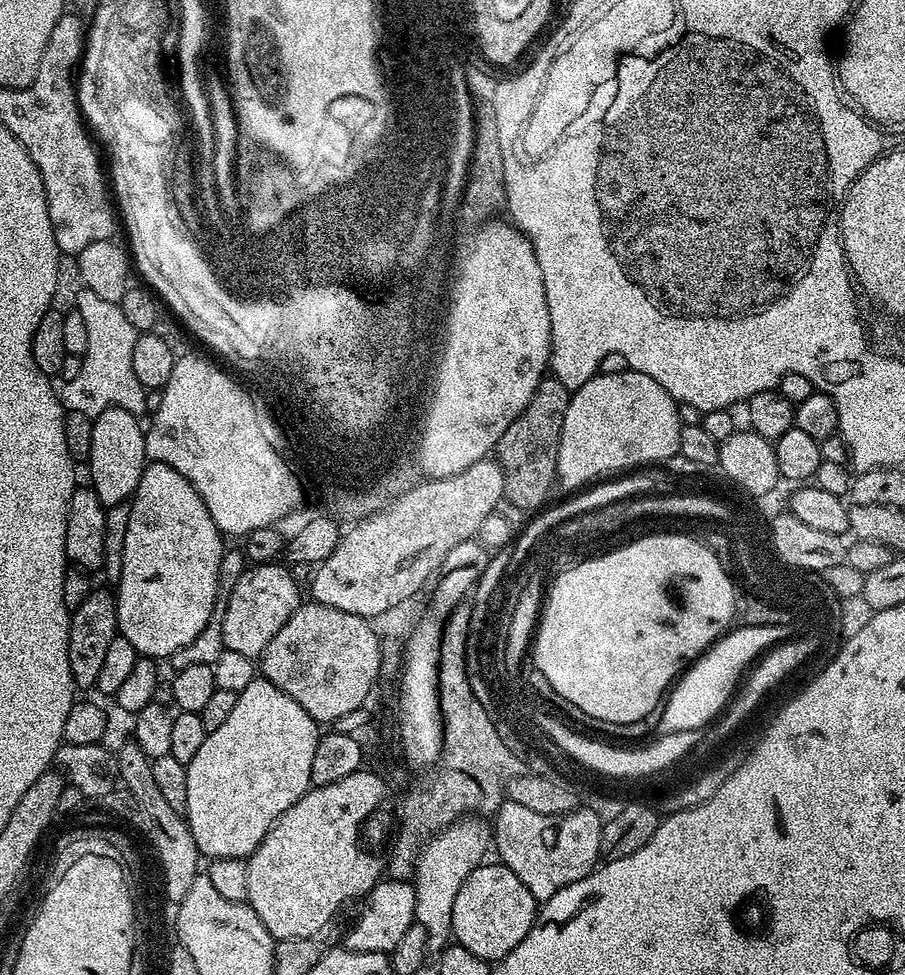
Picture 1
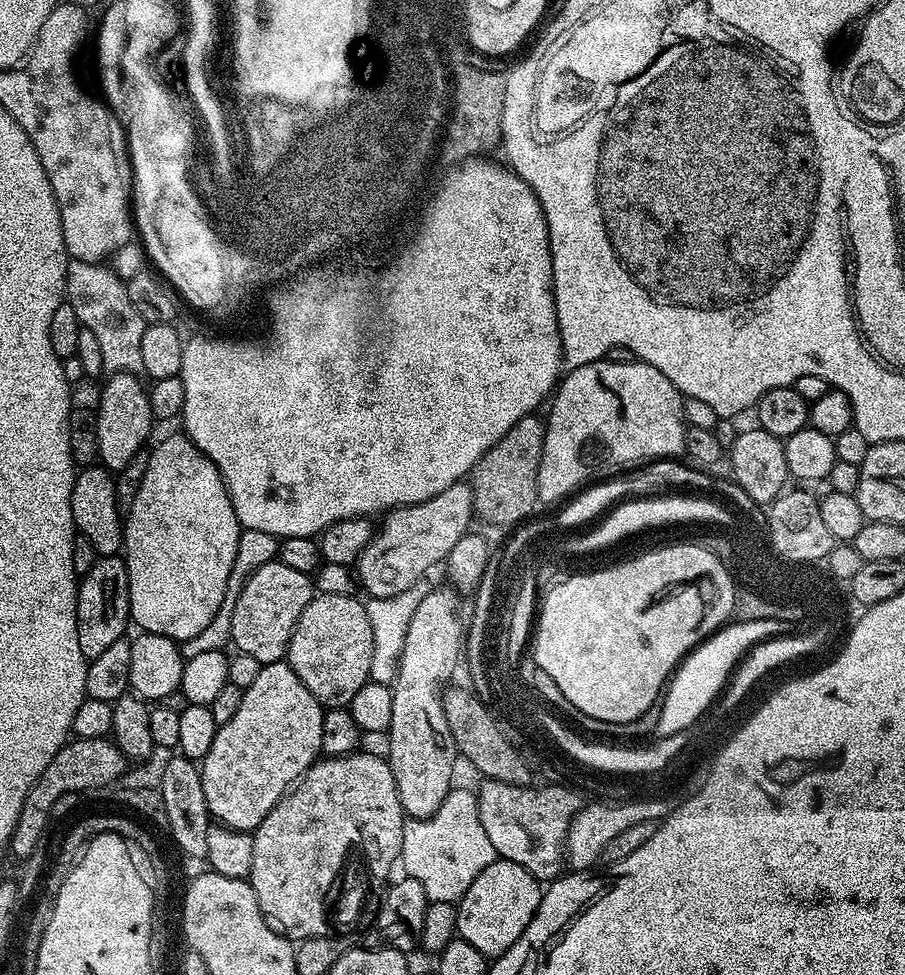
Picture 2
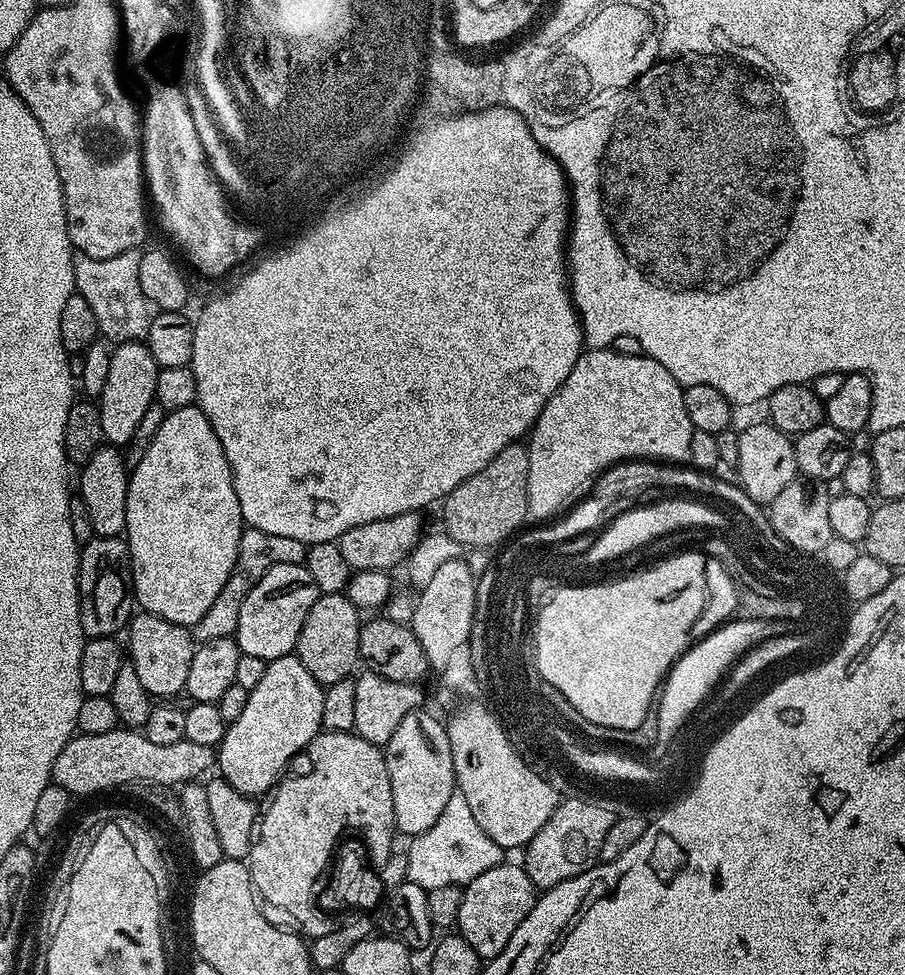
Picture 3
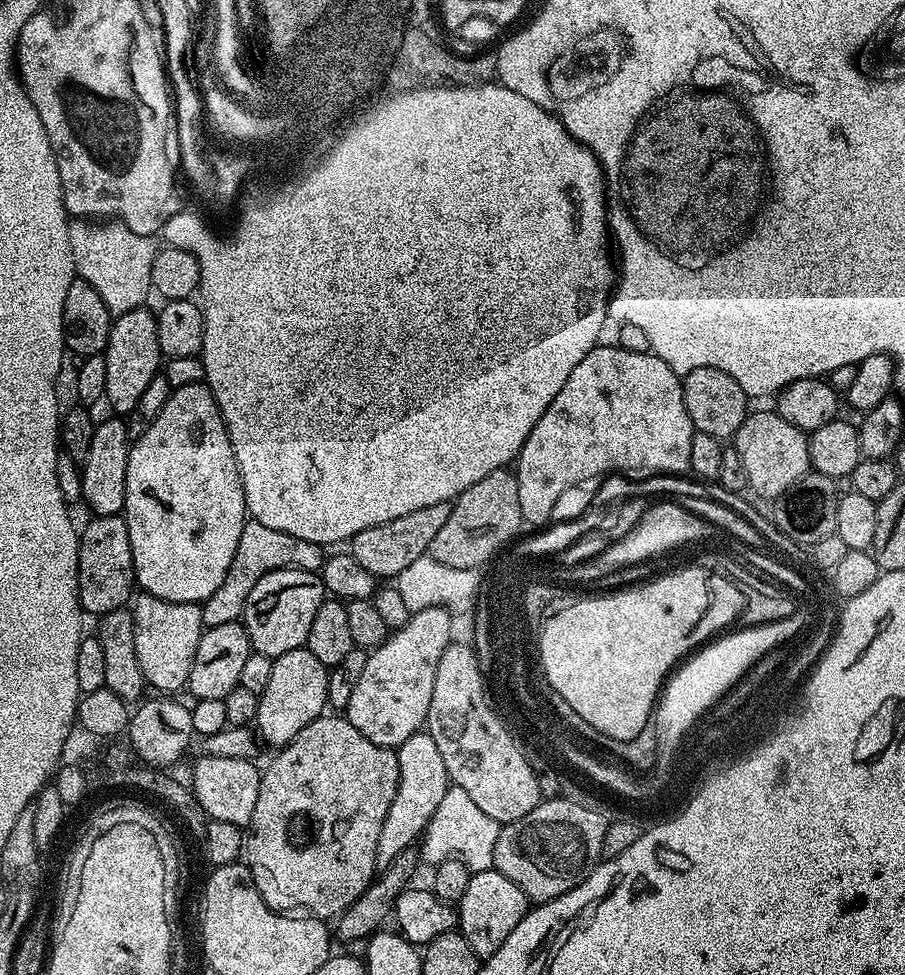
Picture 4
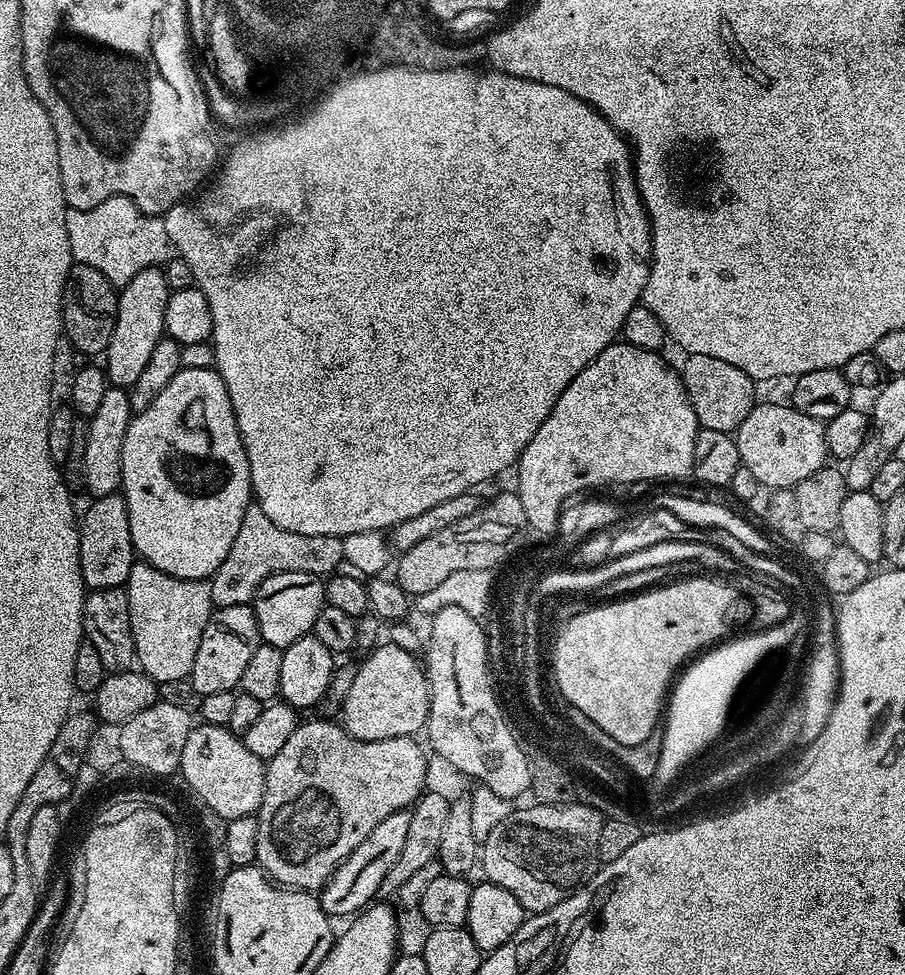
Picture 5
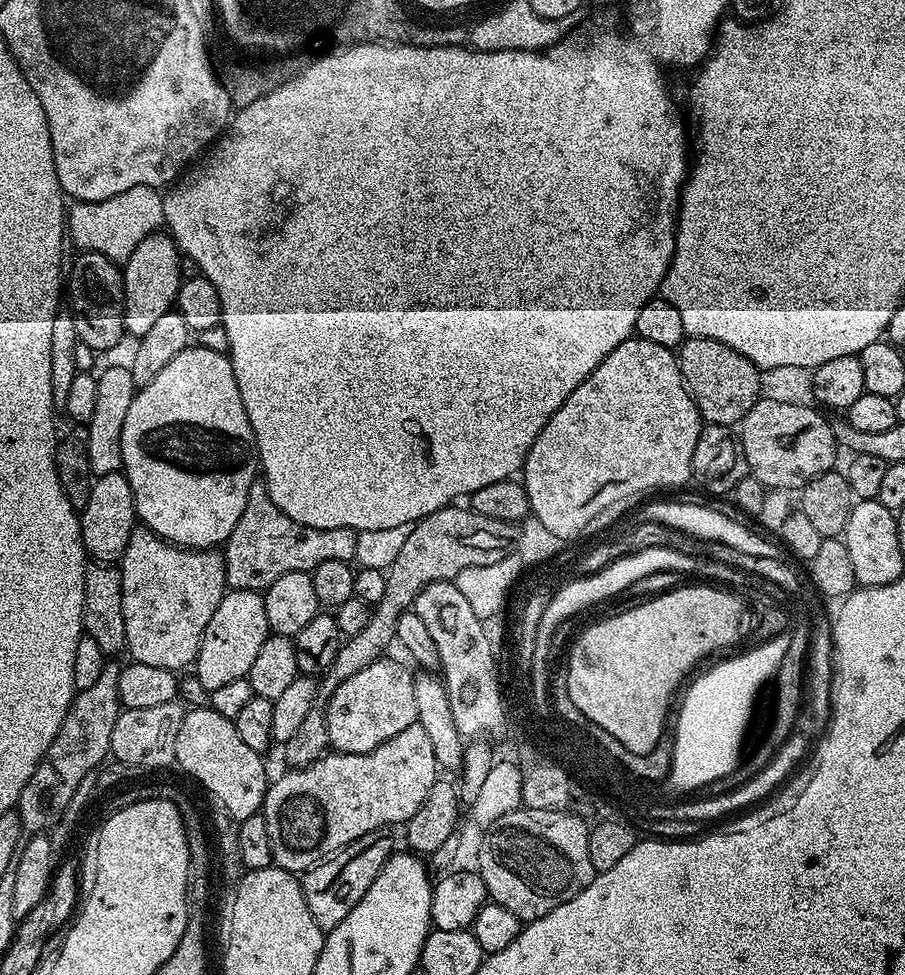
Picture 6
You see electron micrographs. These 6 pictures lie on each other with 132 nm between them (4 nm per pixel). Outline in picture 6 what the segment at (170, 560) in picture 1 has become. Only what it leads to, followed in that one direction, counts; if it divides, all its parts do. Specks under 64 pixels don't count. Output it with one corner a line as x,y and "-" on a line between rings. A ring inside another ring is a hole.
189,346
160,371
158,378
154,378
154,382
139,389
135,398
130,402
130,410
126,413
126,422
122,422
122,462
124,463
122,471
130,482
130,490
134,494
136,503
136,514
143,527
150,529
154,535
161,536
169,544
179,544
181,548
212,550
223,545
224,541
230,538
234,526
238,526
238,518
242,518
242,510
246,510
246,498
250,494
250,486
258,479
256,435
250,426
246,406
242,406
242,394
238,390
238,382
234,378
231,359
218,354
218,350

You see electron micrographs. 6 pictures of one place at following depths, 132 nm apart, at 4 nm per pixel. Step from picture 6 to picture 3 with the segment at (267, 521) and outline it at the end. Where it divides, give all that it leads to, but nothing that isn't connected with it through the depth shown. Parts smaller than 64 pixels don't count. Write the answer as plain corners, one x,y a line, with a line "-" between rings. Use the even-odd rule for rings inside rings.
245,527
242,538
238,542
238,558
234,562
234,570
230,570
230,578
226,578
226,586
222,586
218,598
214,598
214,602
207,608
206,614
202,614
202,618
198,618
198,622
191,625
193,641
197,645
201,645
206,642
214,642
214,638
235,637
238,613
242,611
242,602
246,602
246,594
250,594
250,590
254,590
254,586
258,586
262,574
266,574
266,570
279,564
303,564
305,555
306,545
298,538
285,538
283,534
266,534
266,530

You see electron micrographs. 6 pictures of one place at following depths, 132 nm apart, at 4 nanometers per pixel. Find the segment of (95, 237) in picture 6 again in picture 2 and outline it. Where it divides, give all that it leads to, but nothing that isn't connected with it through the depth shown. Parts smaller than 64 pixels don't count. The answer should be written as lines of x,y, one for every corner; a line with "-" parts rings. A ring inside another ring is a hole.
69,259
64,295
74,314
78,314
81,328
90,330
90,334
98,338
105,369
112,374
139,373
142,369
142,334
146,325
142,314
134,310
134,302
130,302
127,283
104,267
108,266

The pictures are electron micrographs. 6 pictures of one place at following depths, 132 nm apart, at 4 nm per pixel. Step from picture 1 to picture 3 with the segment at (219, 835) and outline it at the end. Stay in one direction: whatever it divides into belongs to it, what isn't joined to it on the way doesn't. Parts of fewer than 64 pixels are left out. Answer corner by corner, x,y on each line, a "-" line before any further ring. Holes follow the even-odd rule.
295,654
269,660
266,674
248,692
242,714
228,725
218,746
218,769
223,780
244,796
260,798
271,793
293,758
322,731
324,691

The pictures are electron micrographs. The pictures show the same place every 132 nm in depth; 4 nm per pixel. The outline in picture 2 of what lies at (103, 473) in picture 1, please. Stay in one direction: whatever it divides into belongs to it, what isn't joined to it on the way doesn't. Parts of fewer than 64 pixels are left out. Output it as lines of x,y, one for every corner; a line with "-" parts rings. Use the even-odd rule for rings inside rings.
116,372
107,378
109,380
100,392
100,405
95,405
94,408
97,418
97,454
103,467
113,474
119,474
132,461
134,454
145,447
144,443
152,432
154,421
148,401
148,388
137,373

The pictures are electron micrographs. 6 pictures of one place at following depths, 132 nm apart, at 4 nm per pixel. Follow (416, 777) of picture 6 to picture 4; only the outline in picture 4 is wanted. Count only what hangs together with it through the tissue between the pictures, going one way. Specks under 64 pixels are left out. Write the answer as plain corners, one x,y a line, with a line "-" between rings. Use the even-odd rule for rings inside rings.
322,714
310,726
298,730
296,737
275,753
268,769
263,769
258,806
254,806
250,825
252,833
249,831
246,836
246,863
257,888
269,897
280,895
317,918
339,917
377,875
378,838
400,781
393,749
378,746
358,734
343,715
328,715

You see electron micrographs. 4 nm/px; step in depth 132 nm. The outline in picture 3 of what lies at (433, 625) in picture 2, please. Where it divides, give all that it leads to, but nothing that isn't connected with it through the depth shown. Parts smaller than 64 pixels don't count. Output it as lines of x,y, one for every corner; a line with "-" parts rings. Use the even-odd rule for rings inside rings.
425,710
406,714
394,730
394,738
383,749
384,761
392,779
394,822
401,837
411,838
430,830
438,822
450,794
457,792
454,758
450,750
448,729

